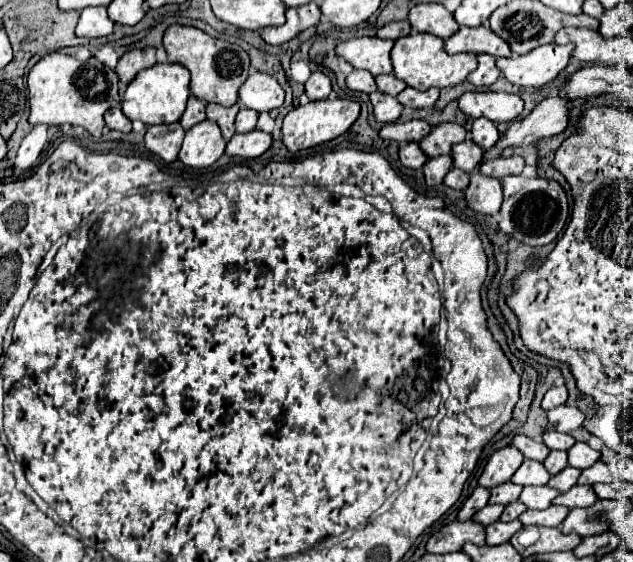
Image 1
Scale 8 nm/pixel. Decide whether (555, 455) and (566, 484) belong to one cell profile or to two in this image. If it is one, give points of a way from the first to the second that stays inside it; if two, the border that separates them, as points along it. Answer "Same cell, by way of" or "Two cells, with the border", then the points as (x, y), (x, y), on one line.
Two cells, with the border (551, 477), (555, 476), (556, 474), (559, 474), (560, 472), (562, 472), (562, 470), (565, 470), (569, 465)

